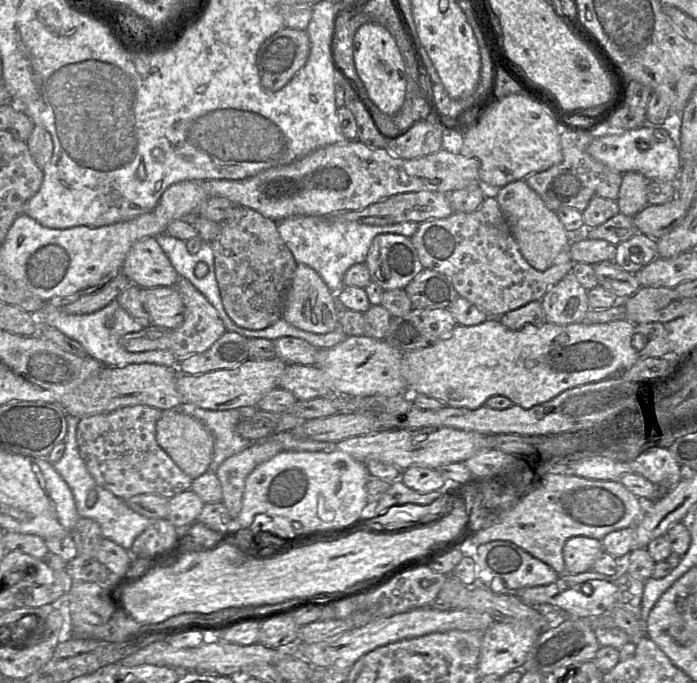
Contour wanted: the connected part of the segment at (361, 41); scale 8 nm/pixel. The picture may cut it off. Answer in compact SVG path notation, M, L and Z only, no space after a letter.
M368 22L360 26L353 38L353 58L356 72L362 81L370 100L387 114L397 113L407 92L407 67L392 34L381 24Z

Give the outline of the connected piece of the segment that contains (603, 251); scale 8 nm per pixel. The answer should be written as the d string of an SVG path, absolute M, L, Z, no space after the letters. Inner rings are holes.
M586 228L581 232L568 232L570 255L574 263L582 262L594 265L603 261L614 261L616 245L602 239L588 239Z

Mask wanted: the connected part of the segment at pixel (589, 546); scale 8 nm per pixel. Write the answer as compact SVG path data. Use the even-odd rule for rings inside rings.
M573 536L563 547L566 572L579 574L593 568L594 562L604 551L602 541L586 536Z

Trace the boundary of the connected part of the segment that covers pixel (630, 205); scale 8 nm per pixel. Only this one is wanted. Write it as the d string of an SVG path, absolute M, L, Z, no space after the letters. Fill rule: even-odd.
M626 172L622 176L617 204L621 214L633 217L648 205L646 189L651 182L638 172Z

